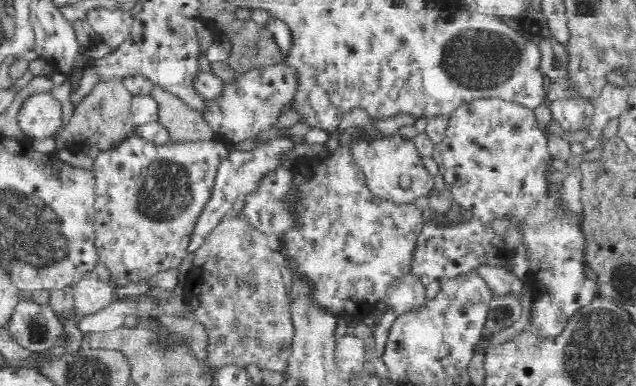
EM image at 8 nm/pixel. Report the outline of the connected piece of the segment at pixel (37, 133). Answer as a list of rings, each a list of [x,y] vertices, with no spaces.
[[[49,92],[32,94],[26,98],[20,112],[18,112],[18,126],[20,126],[20,132],[24,134],[24,141],[30,141],[34,138],[36,140],[44,140],[48,136],[52,136],[64,122],[64,112],[62,112],[62,106],[60,102],[52,96]]]

